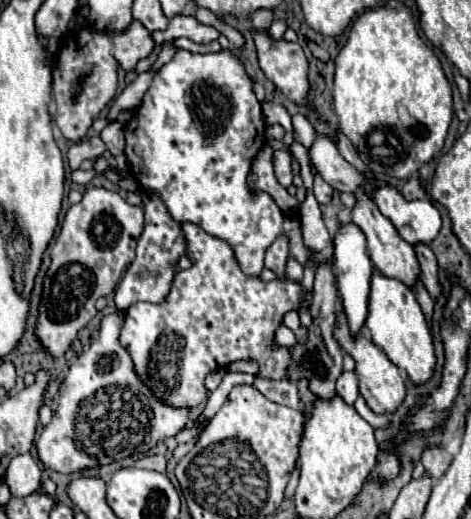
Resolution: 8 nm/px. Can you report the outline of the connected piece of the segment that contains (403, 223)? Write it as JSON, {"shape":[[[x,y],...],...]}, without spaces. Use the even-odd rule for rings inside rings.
{"shape":[[[376,182],[376,204],[380,212],[394,224],[398,234],[414,246],[414,242],[430,244],[440,232],[440,212],[430,200],[406,202],[392,186]]]}

